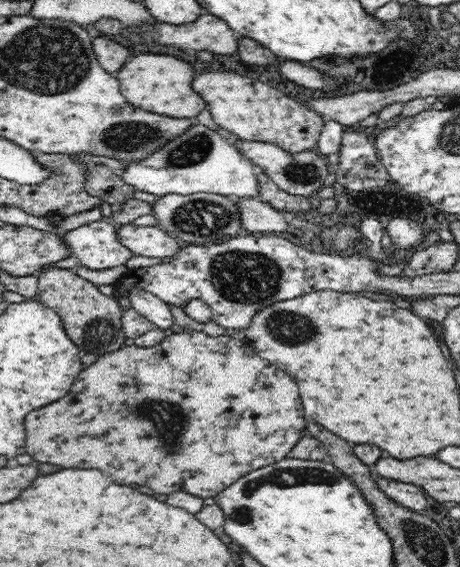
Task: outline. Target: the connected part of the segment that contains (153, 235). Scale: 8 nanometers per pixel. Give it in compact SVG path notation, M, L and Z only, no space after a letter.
M133 222L116 225L117 241L135 255L168 260L179 247L173 235L158 226L137 226Z

